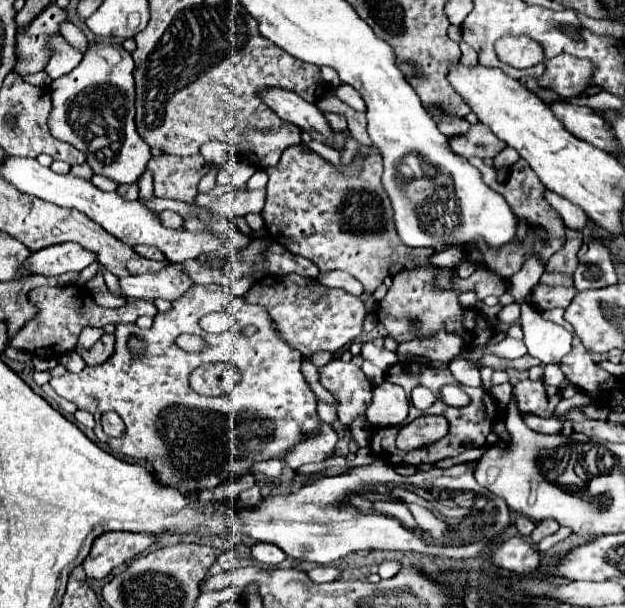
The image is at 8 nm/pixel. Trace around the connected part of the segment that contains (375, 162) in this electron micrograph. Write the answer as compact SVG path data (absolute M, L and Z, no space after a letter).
M305 144L291 146L283 152L277 166L267 168L269 176L267 202L261 212L265 228L275 242L283 244L289 252L311 260L321 272L331 272L331 270L349 272L365 286L367 294L373 294L375 288L383 284L387 276L395 276L397 272L403 270L415 270L423 264L425 268L431 268L433 264L429 262L429 258L435 254L433 248L411 248L403 244L401 238L397 236L393 206L381 184L381 174L383 174L381 154L367 156L365 166L357 176L345 176L331 162L309 150Z

